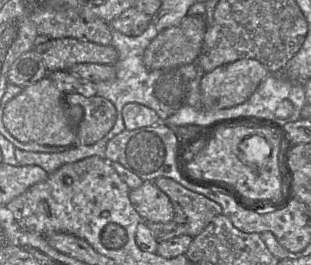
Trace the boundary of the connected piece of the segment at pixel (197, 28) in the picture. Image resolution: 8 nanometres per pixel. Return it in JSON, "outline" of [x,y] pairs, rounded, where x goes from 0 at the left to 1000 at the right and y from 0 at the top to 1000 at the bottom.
{"outline":[[[598,60],[579,87],[524,113],[460,208],[476,264],[572,260],[627,242],[650,189],[666,91],[656,60]]]}

